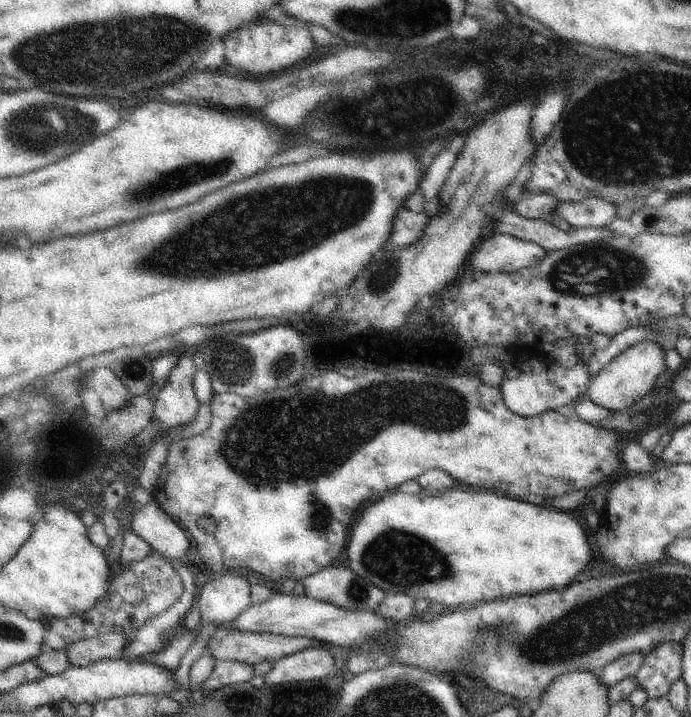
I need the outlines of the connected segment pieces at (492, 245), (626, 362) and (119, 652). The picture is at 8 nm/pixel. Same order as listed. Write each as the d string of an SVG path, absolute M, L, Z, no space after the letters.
M496 233L482 244L482 248L474 254L474 259L466 264L464 271L517 272L531 265L538 266L546 254L547 251L534 242Z
M651 341L638 342L616 356L592 378L585 397L593 404L598 404L610 411L628 411L631 406L641 402L651 392L660 374L664 369L668 369L665 358L665 351L660 344Z
M107 633L100 637L81 639L68 649L67 660L72 667L86 667L98 660L123 657L123 651L131 637L119 633Z

